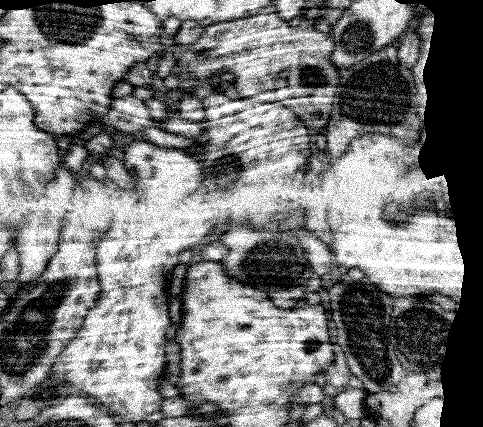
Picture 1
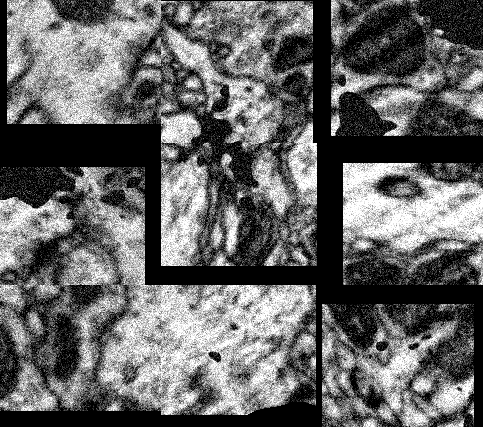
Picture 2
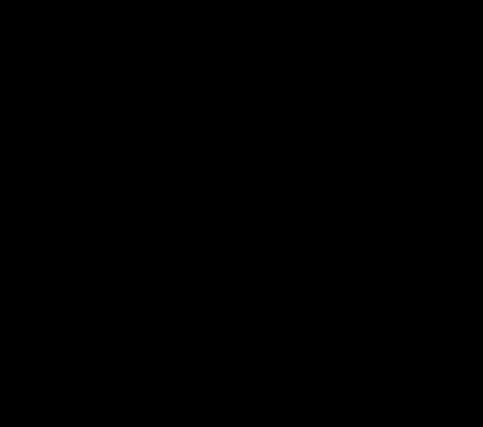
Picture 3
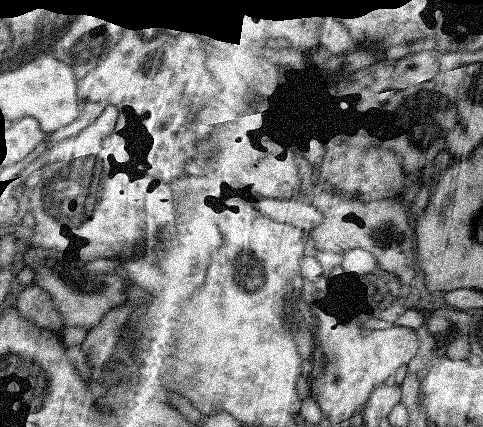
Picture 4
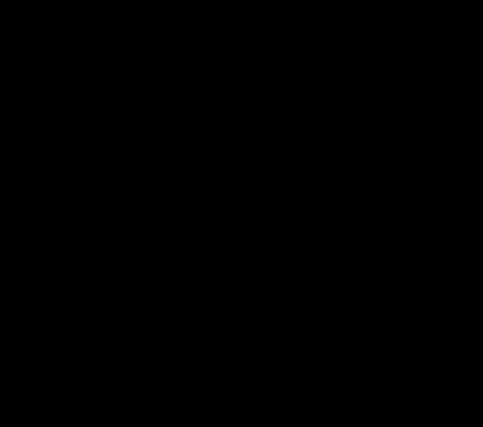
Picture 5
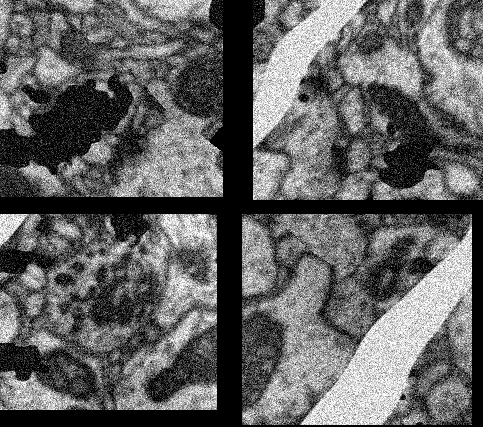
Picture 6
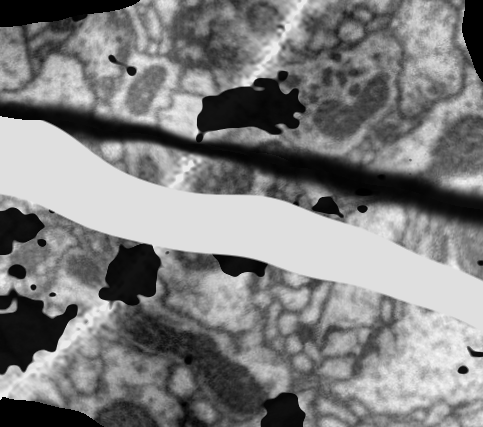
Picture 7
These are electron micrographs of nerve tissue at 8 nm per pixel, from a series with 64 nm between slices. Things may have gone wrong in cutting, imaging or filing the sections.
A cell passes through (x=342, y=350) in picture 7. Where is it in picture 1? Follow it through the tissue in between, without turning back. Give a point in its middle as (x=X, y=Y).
(x=308, y=395)

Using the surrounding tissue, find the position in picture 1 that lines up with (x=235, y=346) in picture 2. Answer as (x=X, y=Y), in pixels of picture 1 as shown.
(x=230, y=370)

